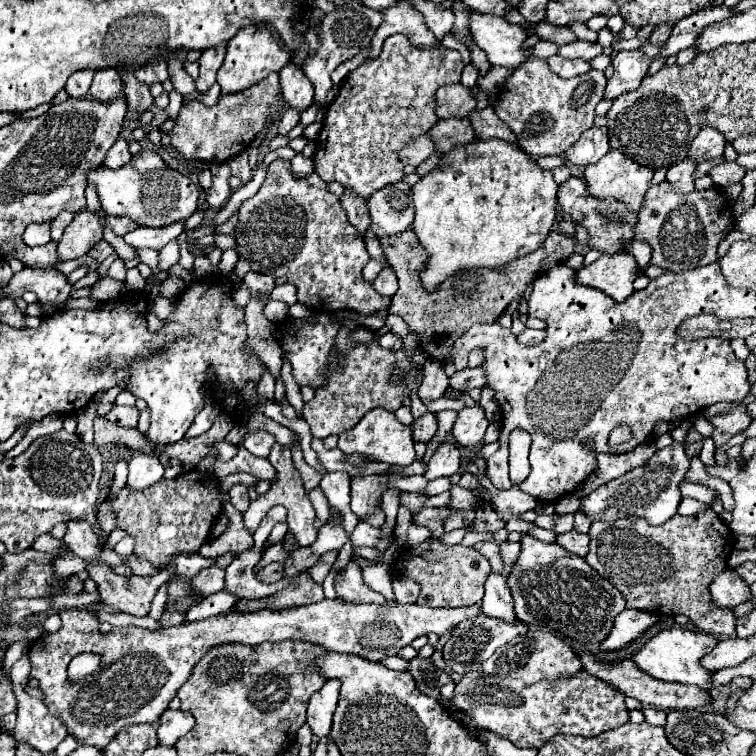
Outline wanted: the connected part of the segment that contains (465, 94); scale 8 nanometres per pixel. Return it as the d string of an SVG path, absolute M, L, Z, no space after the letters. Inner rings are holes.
M448 84L436 92L436 116L444 118L466 118L468 112L476 108L476 98L470 94L470 88L462 84Z

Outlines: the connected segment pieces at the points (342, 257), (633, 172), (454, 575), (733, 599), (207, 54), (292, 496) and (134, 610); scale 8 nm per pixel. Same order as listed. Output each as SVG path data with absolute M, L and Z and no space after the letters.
M278 158L268 166L266 180L262 182L258 194L242 202L238 210L238 224L232 236L236 238L236 254L250 262L250 270L288 278L288 282L298 288L298 302L310 306L316 312L354 310L358 314L370 316L390 306L390 298L380 296L362 276L362 268L370 256L360 232L348 224L340 200L326 190L326 184L320 180L320 176L310 174L306 178L296 178L288 170L288 160Z
M610 150L608 154L604 154L596 164L592 166L586 166L584 170L584 182L588 186L588 192L596 198L606 198L606 196L612 196L620 202L624 202L628 206L628 210L632 212L638 212L642 208L642 200L644 200L644 194L650 186L650 180L652 180L652 174L654 170L648 168L648 166L640 166L636 162L632 162L630 158L626 158L624 154L620 154L618 150Z
M424 508L420 514L414 516L414 524L426 526L432 532L432 538L428 538L424 544L416 548L408 548L400 552L400 558L396 560L398 574L406 574L412 580L418 580L422 586L418 604L432 606L432 608L462 608L480 604L484 596L484 582L488 574L492 572L488 558L484 558L474 548L466 546L444 546L440 542L440 536L444 534L444 518L450 514L450 508Z
M730 568L716 576L716 580L710 584L710 594L714 604L720 608L736 608L740 602L752 600L750 586Z
M220 44L216 48L206 48L200 56L200 76L196 80L196 90L200 94L208 92L212 88L212 84L216 82L216 72L220 70L220 64L224 62L224 54L226 54L226 44Z
M276 442L276 444L272 446L272 452L270 452L268 460L270 460L272 466L278 470L278 476L276 476L276 480L272 482L272 488L270 488L264 496L260 496L258 500L250 502L248 512L244 512L244 524L246 524L246 528L248 528L250 532L254 532L254 530L258 528L260 520L262 520L262 514L268 512L274 504L282 504L282 506L286 506L286 510L288 510L286 522L288 522L290 534L296 538L296 544L298 544L298 546L312 546L312 544L316 542L316 528L314 528L314 524L312 524L316 512L314 512L314 508L312 508L312 502L310 502L308 496L306 496L306 490L304 490L304 486L302 486L302 480L300 480L298 470L292 466L292 454L290 454L290 450Z
M94 564L88 568L88 572L90 578L98 584L102 602L116 612L126 612L132 616L146 616L158 588L174 578L170 568L162 568L152 578L116 576L106 564Z

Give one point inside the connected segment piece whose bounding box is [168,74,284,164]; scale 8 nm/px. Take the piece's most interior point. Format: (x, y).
(214, 135)

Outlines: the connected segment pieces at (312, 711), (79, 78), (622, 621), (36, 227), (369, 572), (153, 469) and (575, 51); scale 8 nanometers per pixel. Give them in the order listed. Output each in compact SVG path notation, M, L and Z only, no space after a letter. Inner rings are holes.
M328 680L312 698L308 704L306 712L306 722L318 738L330 736L332 728L332 714L336 710L338 702L338 692L340 692L340 682L338 680Z
M84 70L84 72L74 72L68 82L66 82L66 92L72 96L72 98L84 98L88 94L88 88L92 84L92 78L94 78L94 72L92 70Z
M624 610L618 614L614 628L610 636L600 644L602 652L616 652L622 648L628 648L634 640L638 640L648 628L652 628L660 616L652 612L642 612L642 610Z
M40 222L40 224L30 224L24 230L24 244L26 246L44 246L50 242L50 222Z
M387 564L364 568L364 582L374 591L381 593L387 600L395 600L392 576Z
M134 452L130 458L130 474L128 474L128 486L132 490L148 488L150 484L158 482L164 476L164 466L158 460L156 454L148 452Z
M574 40L574 42L558 48L558 56L562 56L562 58L582 58L588 62L600 54L602 54L602 46L598 42L590 44L586 40Z

